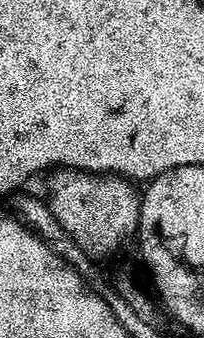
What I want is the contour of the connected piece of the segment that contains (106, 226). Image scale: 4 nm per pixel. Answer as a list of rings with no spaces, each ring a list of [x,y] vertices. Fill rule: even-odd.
[[[56,169],[51,172],[46,202],[56,221],[93,260],[101,261],[120,247],[120,239],[137,234],[140,226],[141,192],[123,175]]]

